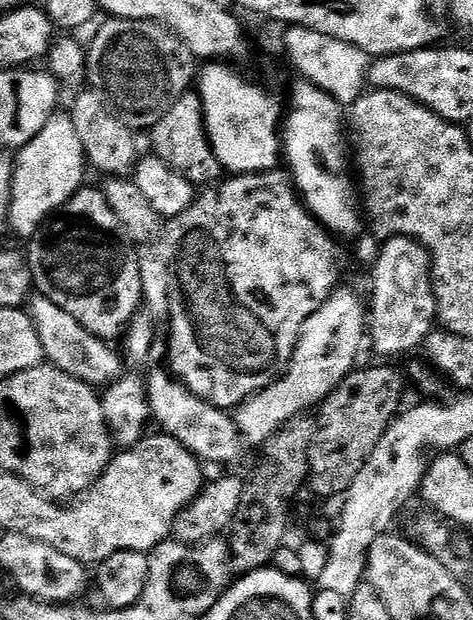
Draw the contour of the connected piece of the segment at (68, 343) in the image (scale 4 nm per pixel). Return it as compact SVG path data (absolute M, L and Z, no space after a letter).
M37 294L28 301L27 311L33 318L33 324L37 328L39 342L43 346L45 360L48 363L79 378L83 383L94 386L108 386L122 375L122 353L118 349L116 352L112 343L103 341L95 334L83 330L83 326L79 326L79 322L75 322L75 318L67 314L67 310L59 310L55 302Z

